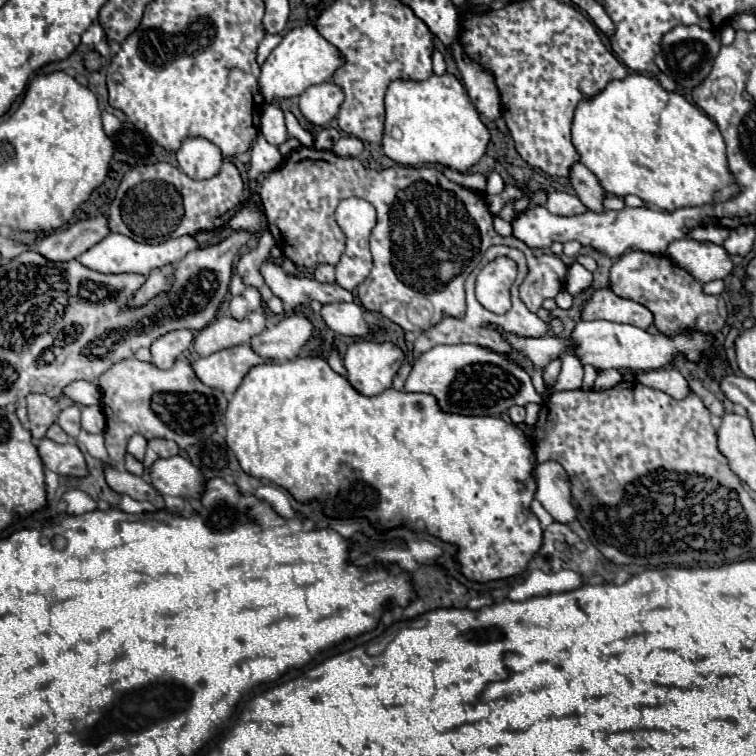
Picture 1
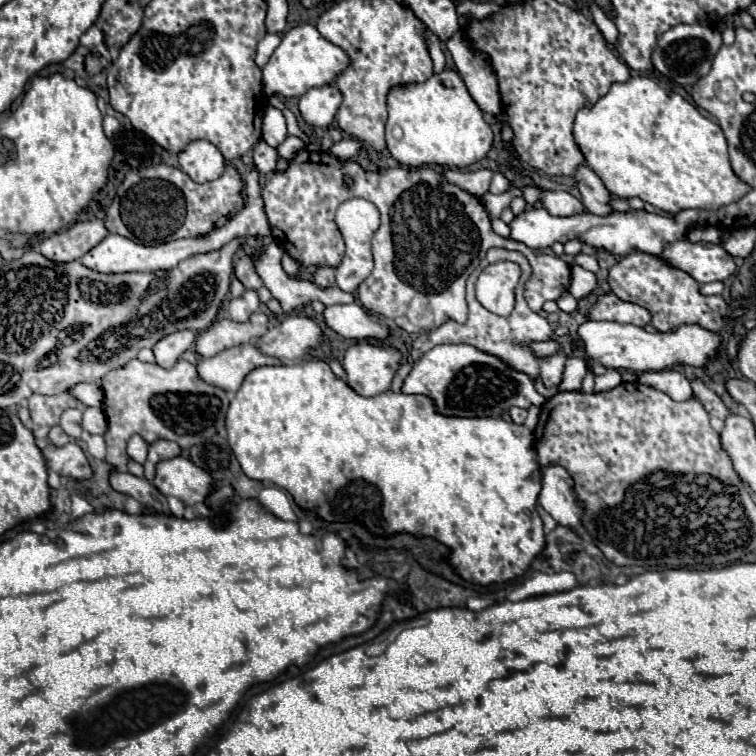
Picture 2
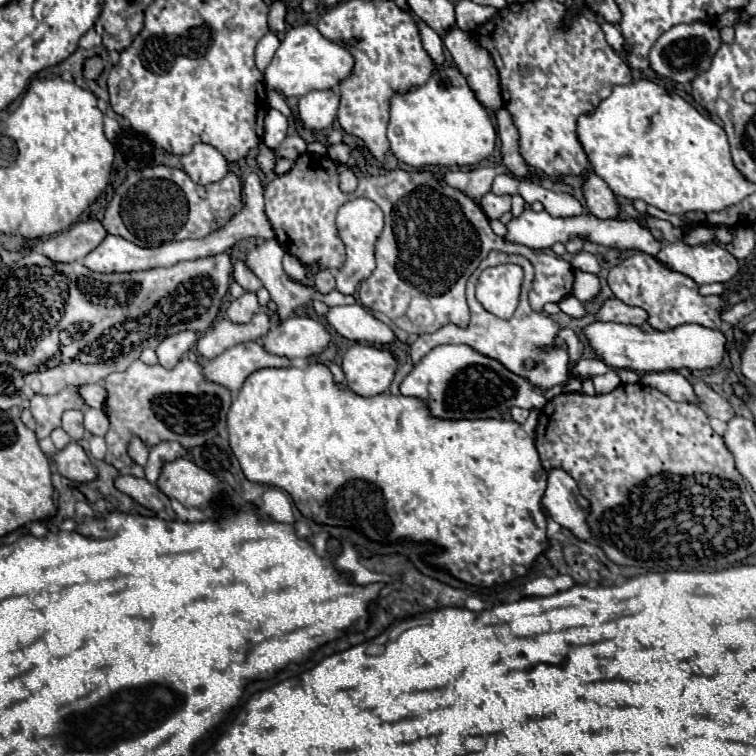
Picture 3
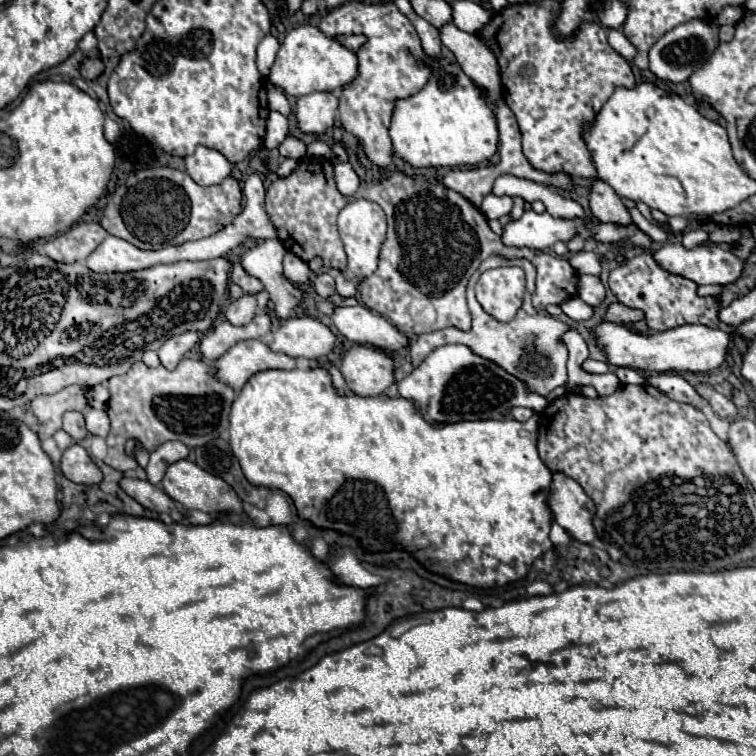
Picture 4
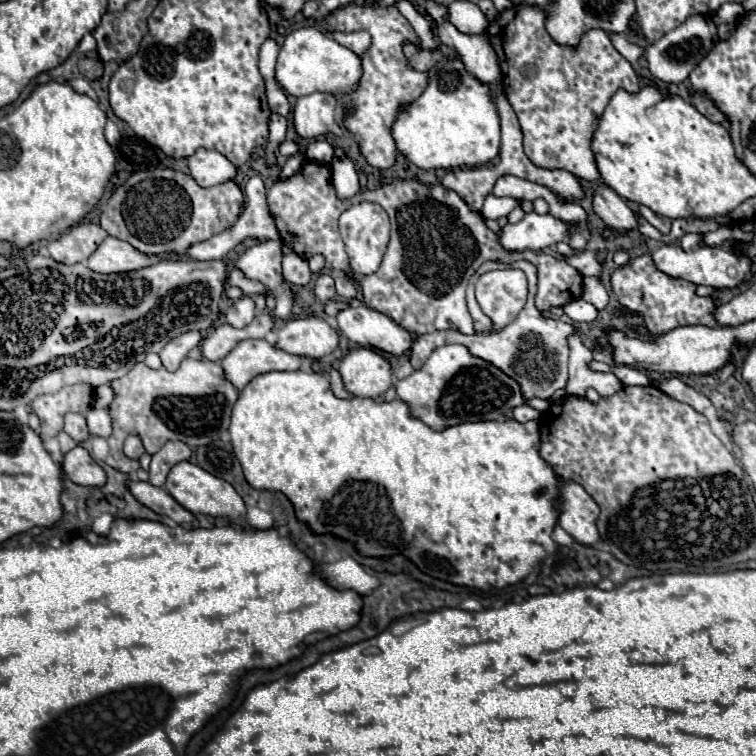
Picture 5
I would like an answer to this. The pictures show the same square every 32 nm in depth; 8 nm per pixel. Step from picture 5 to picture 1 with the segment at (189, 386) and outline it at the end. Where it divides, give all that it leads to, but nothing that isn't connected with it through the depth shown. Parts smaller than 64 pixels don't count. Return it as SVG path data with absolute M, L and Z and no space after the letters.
M136 358L120 360L112 364L102 376L98 376L98 388L102 390L102 412L106 416L106 448L114 462L122 464L126 444L132 434L142 434L146 440L166 438L174 440L180 450L210 436L224 418L228 400L222 392L202 384L188 362L178 360L172 368L160 370L150 362Z

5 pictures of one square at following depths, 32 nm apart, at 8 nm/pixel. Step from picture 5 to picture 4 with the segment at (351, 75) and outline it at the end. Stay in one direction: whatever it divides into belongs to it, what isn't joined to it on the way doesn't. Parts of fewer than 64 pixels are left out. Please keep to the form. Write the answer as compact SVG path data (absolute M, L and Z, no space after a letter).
M298 26L290 30L270 68L268 82L280 88L286 96L304 96L306 90L338 90L356 78L358 58L338 40L324 36L316 26Z

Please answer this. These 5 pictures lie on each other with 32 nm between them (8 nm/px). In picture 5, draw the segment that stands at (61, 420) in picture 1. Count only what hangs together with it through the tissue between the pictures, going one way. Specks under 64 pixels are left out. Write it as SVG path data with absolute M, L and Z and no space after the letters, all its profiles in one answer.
M66 414L64 416L64 432L70 434L76 442L84 442L90 436L88 426L86 426L86 418L82 414Z

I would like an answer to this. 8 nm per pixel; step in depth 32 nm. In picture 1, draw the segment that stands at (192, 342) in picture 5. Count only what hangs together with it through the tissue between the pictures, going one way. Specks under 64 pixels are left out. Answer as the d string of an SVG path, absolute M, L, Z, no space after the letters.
M178 330L178 332L168 332L166 336L160 336L150 346L152 364L158 368L170 368L174 360L190 348L192 340L194 340L194 334L190 330Z

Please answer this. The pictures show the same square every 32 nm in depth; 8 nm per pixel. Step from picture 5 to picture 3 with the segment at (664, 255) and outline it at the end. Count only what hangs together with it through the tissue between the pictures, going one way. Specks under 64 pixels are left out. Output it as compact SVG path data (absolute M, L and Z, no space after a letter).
M682 240L668 242L656 256L668 268L690 276L698 284L728 282L738 274L736 258L716 242L688 246Z

